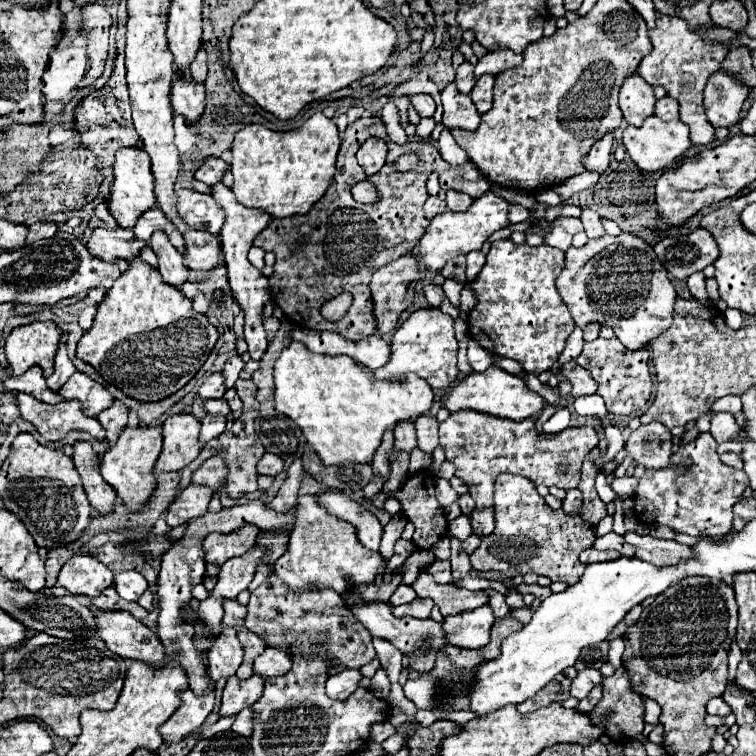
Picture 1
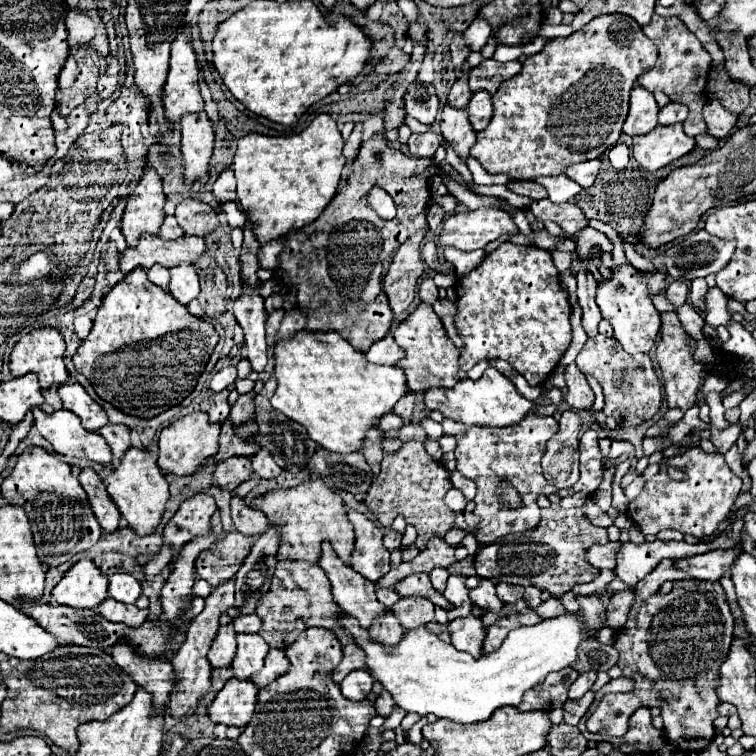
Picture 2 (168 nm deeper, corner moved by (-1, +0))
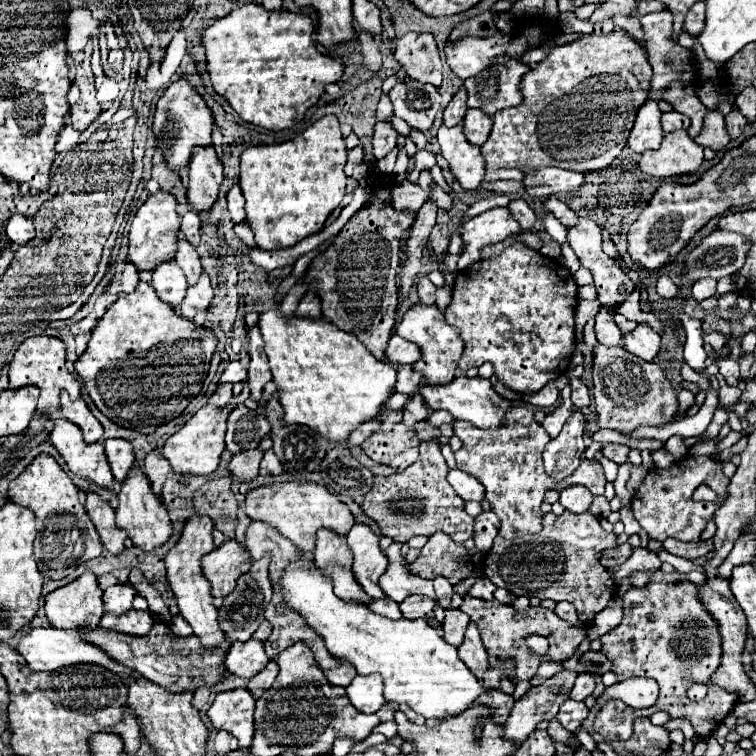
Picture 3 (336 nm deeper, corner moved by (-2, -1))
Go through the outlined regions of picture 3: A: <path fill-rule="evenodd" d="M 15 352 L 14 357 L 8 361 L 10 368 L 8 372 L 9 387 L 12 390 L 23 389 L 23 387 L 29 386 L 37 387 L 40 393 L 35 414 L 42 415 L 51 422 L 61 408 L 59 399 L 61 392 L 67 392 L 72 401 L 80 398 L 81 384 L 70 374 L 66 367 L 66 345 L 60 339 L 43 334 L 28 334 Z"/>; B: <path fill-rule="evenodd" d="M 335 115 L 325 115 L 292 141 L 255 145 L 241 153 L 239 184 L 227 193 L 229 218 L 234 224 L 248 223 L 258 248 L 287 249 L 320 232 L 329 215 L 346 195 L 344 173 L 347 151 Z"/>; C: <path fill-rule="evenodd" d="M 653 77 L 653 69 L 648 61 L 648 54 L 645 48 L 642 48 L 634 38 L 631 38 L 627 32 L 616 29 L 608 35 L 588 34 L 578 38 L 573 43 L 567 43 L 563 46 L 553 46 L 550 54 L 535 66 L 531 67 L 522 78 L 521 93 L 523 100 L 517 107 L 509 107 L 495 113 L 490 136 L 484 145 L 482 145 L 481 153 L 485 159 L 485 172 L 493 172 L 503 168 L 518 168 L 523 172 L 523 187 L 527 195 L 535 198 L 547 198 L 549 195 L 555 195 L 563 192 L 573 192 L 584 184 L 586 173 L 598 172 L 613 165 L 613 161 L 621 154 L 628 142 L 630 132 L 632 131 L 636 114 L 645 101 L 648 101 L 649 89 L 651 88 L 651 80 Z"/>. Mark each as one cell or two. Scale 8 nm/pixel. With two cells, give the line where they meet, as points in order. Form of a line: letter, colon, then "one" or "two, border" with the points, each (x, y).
A: one
B: two, border (239, 184), (238, 186), (244, 197), (244, 212), (247, 222)
C: two, border (523, 172), (544, 166), (559, 166), (584, 174)

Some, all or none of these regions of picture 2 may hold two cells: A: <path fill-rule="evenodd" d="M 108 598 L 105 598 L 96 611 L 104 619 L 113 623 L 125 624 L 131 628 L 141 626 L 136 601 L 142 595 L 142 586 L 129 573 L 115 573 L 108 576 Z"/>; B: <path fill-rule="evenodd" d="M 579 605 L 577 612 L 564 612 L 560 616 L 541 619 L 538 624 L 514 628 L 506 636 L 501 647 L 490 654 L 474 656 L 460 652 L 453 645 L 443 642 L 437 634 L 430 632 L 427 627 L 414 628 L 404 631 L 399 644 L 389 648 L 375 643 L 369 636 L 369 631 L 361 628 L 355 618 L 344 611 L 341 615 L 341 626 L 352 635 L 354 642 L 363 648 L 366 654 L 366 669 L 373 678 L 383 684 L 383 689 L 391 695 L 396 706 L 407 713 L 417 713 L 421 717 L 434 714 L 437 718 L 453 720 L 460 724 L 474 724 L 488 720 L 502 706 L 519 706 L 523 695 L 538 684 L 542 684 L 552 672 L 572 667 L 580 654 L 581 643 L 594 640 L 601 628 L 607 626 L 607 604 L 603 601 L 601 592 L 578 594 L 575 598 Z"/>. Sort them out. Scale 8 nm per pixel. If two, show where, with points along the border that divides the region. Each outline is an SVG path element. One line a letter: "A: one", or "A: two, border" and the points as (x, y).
A: two, border (108, 597), (110, 596), (119, 602), (135, 604)
B: one

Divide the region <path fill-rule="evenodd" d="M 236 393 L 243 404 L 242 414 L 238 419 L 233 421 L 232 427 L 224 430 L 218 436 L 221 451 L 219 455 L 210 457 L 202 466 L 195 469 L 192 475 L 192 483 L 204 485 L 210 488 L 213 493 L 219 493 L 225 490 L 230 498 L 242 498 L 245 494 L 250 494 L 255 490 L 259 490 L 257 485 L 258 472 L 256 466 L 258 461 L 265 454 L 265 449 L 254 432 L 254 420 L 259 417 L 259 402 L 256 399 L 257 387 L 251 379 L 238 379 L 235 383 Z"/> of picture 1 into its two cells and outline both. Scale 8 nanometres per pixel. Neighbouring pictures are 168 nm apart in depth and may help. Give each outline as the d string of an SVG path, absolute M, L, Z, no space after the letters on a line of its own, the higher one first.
M238 379L235 383L236 393L243 404L242 414L238 419L233 421L232 427L224 430L220 436L218 436L219 445L221 451L219 455L228 466L228 477L225 492L227 492L230 498L242 498L245 494L250 494L255 490L259 490L257 485L258 472L256 466L258 461L265 454L265 449L258 438L256 432L254 432L254 420L259 417L259 402L256 399L257 387L254 385L254 381L251 379Z
M216 455L195 469L192 483L204 485L204 487L210 488L213 493L219 493L226 487L228 472L228 466L222 456Z

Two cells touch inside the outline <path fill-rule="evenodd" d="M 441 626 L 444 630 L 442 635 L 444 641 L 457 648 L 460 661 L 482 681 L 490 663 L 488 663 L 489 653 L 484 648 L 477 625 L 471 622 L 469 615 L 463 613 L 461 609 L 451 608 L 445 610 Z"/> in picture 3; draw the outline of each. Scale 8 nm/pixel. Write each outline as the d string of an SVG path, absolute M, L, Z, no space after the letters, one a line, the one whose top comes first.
M446 609L444 621L441 623L444 641L458 648L461 643L464 643L465 631L469 623L471 623L469 615L463 613L461 609Z
M474 622L469 623L465 631L464 643L461 643L457 648L457 653L460 661L471 669L473 675L479 680L483 680L485 670L488 670L490 663L488 663L489 653L481 641L478 627Z

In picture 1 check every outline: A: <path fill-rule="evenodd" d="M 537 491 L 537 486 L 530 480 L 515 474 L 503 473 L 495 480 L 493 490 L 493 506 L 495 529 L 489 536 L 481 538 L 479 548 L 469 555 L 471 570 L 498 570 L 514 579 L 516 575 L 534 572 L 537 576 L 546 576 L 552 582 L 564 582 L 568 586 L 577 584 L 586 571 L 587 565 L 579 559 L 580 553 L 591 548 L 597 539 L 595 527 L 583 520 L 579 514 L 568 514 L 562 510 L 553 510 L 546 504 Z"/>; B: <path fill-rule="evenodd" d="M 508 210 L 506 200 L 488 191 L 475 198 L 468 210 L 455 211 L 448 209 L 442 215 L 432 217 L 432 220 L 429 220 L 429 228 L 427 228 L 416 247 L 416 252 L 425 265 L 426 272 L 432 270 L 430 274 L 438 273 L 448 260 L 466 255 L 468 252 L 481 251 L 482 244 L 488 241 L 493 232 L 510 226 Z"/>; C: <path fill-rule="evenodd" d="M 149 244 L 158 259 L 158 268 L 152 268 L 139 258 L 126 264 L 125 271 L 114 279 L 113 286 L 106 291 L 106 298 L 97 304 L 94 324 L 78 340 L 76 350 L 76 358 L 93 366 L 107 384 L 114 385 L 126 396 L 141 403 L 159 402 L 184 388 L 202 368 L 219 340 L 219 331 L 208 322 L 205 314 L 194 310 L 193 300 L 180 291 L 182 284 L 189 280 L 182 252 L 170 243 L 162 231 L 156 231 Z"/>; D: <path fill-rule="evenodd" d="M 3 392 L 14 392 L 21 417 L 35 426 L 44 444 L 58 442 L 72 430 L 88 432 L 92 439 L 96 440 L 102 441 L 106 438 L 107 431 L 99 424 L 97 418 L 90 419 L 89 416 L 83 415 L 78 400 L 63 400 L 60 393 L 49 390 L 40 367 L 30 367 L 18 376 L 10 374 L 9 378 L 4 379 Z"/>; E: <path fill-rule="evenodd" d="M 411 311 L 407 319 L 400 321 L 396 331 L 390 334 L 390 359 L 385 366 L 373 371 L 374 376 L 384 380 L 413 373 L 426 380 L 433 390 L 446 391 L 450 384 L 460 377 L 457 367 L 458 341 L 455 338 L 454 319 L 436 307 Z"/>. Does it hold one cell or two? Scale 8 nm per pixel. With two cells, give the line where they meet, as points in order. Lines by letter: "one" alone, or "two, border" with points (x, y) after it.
A: one
B: one
C: two, border (157, 269), (158, 274), (165, 283), (179, 289)
D: two, border (16, 395), (25, 392), (42, 402), (51, 404), (63, 400)
E: one

